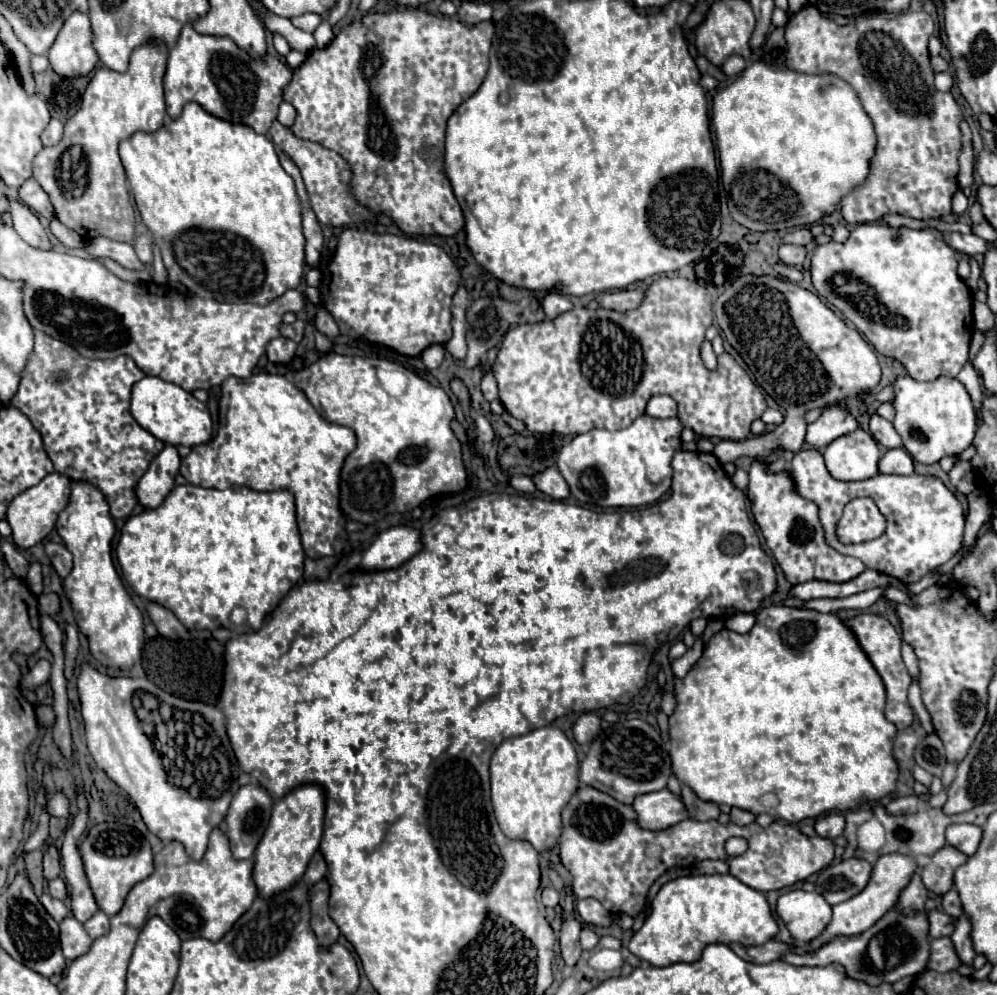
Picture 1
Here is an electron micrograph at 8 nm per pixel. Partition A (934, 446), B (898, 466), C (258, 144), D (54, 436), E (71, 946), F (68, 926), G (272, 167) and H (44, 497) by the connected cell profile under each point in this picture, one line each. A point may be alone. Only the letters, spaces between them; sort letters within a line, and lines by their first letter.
A
B
C G
D
E F
H

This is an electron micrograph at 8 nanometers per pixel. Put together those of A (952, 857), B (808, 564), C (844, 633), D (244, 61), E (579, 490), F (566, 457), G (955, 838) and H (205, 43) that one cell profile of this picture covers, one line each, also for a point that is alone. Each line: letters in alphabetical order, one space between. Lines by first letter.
A
B
C
D H
E F
G

